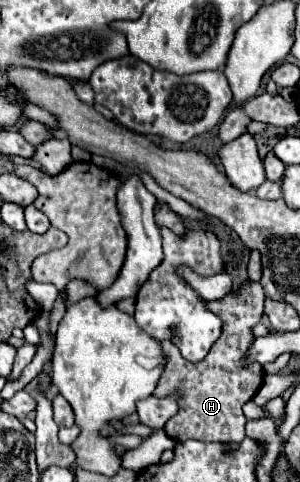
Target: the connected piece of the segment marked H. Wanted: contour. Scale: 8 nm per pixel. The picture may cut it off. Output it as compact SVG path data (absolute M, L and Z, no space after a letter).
M245 280L237 292L229 292L221 300L209 302L211 310L223 310L223 332L201 362L187 362L179 354L177 346L171 342L161 342L165 368L153 394L165 396L173 390L183 394L181 410L165 424L165 432L177 442L195 438L201 442L239 444L245 438L245 414L241 406L257 394L263 382L261 364L247 360L249 346L255 340L253 326L263 318L263 302L265 294L261 284L251 280Z

